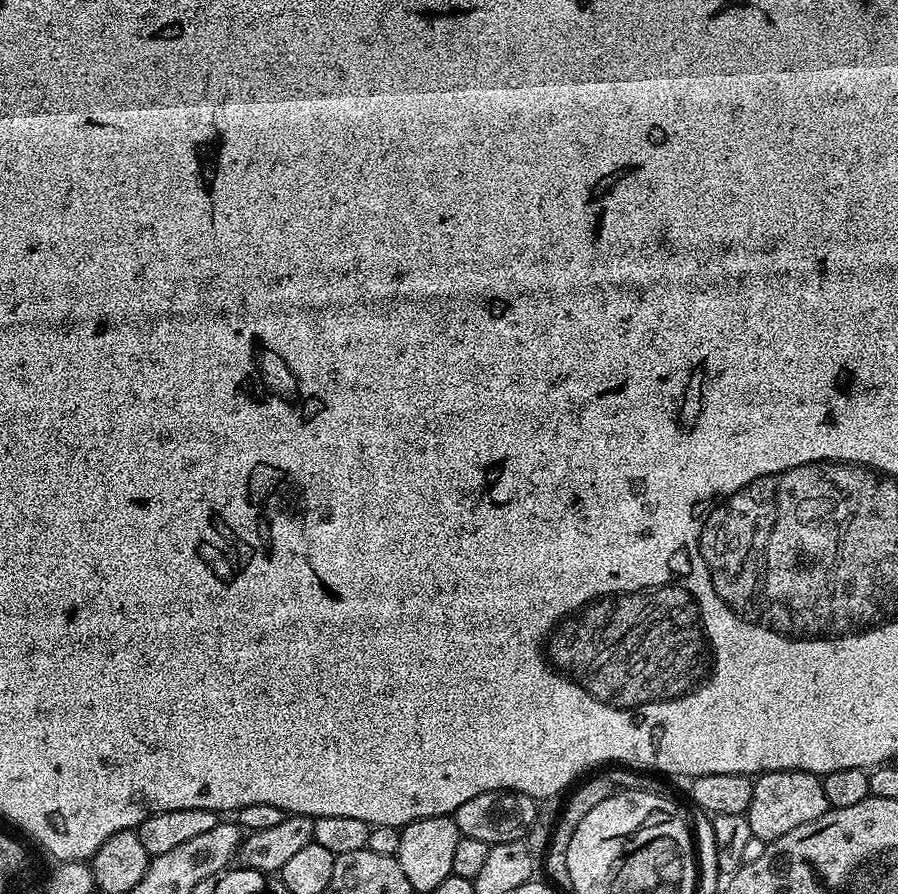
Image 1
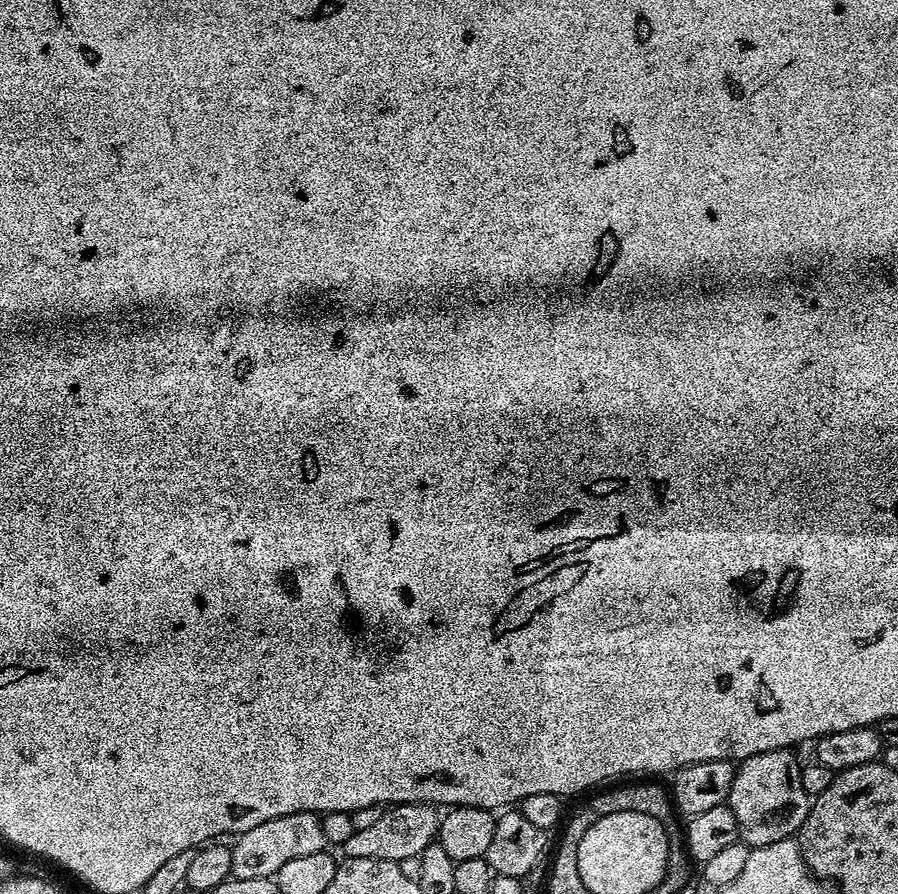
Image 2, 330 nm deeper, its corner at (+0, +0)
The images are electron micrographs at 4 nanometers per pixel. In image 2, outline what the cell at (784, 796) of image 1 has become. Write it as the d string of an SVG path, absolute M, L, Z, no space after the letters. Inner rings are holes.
M779 748L766 754L754 754L736 764L727 805L734 810L740 831L739 839L749 849L793 839L806 822L810 797L806 790L802 790L802 764L796 761L796 754L787 748Z

